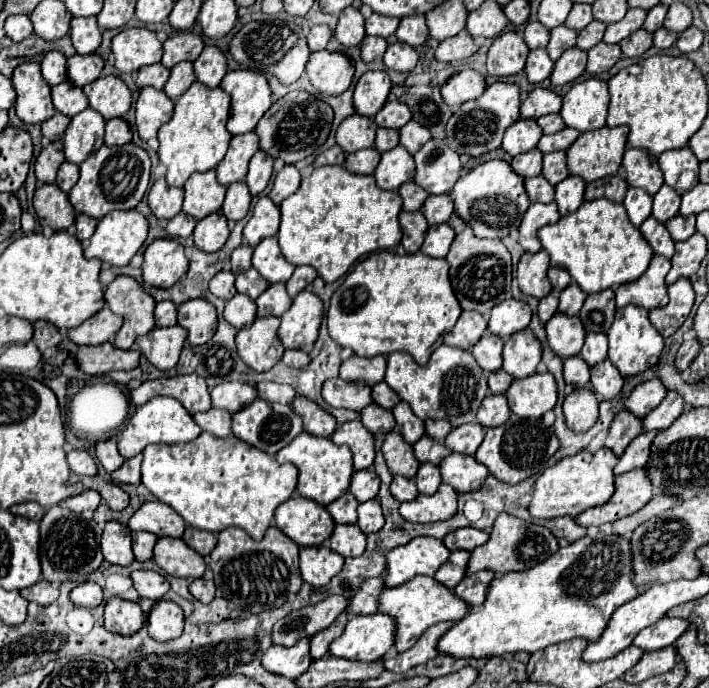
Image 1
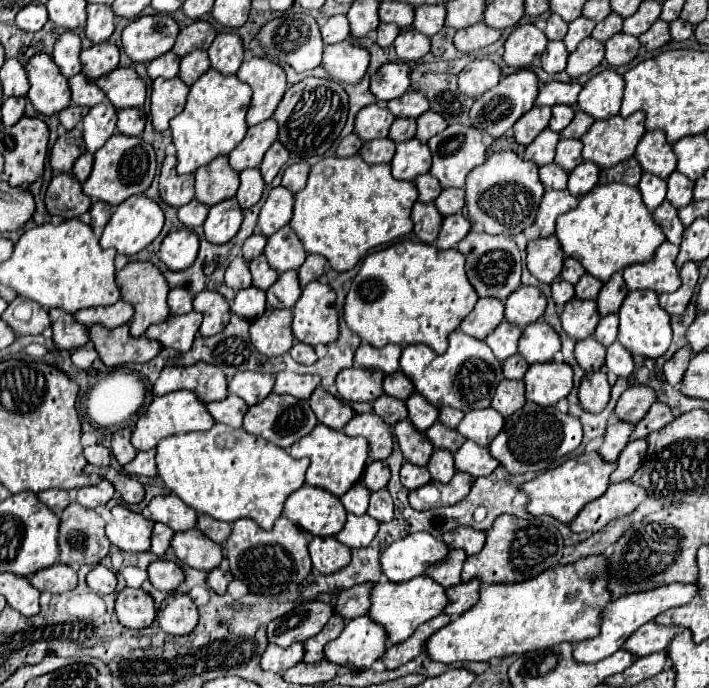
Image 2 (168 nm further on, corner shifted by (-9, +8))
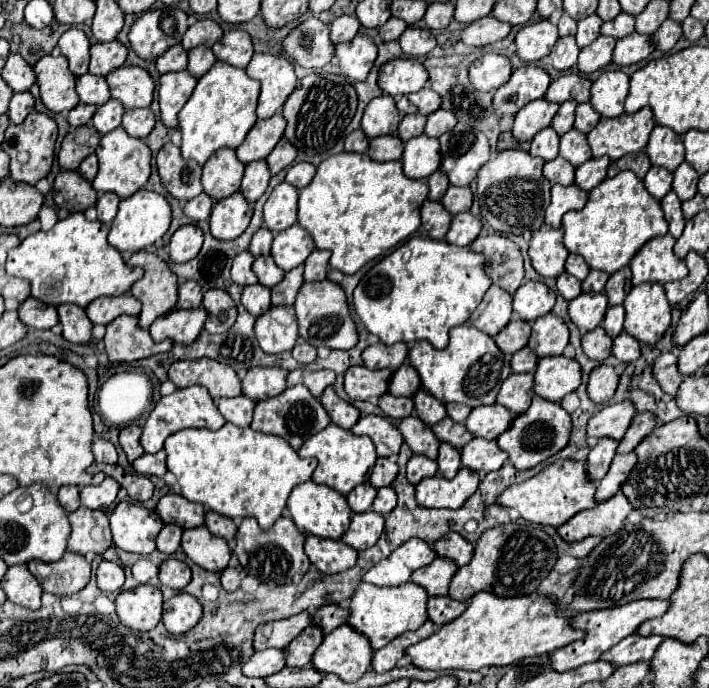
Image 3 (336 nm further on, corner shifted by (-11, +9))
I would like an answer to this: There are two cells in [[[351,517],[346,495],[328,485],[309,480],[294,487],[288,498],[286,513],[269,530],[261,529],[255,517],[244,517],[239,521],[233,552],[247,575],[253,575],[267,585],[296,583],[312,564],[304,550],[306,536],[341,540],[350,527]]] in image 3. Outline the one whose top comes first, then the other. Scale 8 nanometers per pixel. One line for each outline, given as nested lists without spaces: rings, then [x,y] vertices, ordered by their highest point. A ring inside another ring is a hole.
[[[313,480],[294,487],[288,498],[286,513],[291,516],[295,526],[303,532],[303,535],[333,540],[341,540],[341,536],[350,527],[352,517],[346,495],[328,487],[328,485],[315,483]]]
[[[287,513],[282,514],[281,518],[277,519],[277,522],[269,530],[261,529],[255,517],[249,516],[239,521],[237,534],[234,538],[236,546],[233,552],[237,555],[240,567],[243,567],[247,575],[253,575],[267,585],[285,585],[285,583],[296,583],[301,580],[312,564],[304,550],[305,539],[306,535],[303,535],[303,532],[295,526],[291,516],[288,516]]]

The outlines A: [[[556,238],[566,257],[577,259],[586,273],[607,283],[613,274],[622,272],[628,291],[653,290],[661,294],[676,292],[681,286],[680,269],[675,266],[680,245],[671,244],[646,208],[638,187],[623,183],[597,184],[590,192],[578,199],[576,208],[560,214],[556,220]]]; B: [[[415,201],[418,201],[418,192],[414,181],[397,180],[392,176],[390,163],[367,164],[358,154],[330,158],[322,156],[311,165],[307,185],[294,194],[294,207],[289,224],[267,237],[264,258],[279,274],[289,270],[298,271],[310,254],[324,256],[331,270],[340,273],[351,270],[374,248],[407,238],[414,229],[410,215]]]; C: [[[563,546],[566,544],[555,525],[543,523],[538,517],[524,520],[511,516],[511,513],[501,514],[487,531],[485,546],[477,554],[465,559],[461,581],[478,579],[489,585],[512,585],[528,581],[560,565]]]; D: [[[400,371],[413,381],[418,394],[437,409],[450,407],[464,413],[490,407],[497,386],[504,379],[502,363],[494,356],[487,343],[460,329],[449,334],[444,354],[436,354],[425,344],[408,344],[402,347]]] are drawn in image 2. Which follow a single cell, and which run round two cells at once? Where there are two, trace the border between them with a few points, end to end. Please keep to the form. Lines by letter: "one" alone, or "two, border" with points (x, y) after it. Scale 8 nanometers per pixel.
A: two, border (666, 239), (649, 260), (632, 263), (621, 271)
B: two, border (288, 224), (298, 239), (308, 254)
C: one
D: one

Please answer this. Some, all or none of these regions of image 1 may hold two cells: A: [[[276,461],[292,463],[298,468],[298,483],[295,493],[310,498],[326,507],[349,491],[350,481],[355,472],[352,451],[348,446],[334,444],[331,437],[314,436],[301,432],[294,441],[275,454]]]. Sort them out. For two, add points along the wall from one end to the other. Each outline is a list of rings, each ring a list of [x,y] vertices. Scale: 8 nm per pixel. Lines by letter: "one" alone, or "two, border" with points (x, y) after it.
A: one

